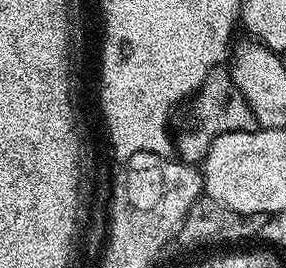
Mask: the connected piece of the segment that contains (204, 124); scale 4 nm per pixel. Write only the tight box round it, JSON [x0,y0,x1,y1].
[173,67,259,163]

